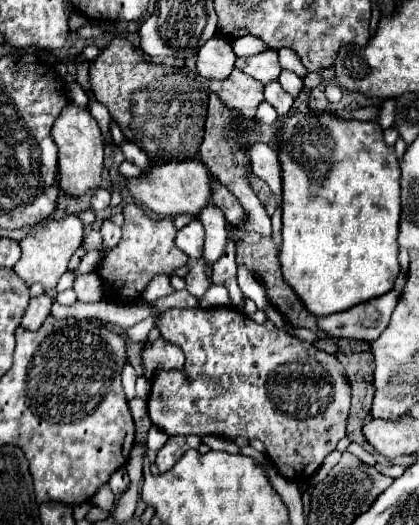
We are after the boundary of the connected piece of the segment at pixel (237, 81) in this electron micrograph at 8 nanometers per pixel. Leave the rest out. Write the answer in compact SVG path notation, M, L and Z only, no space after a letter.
M236 68L232 70L230 78L222 82L210 82L210 90L222 100L224 106L234 110L232 114L242 122L254 120L256 108L264 100L264 86Z

